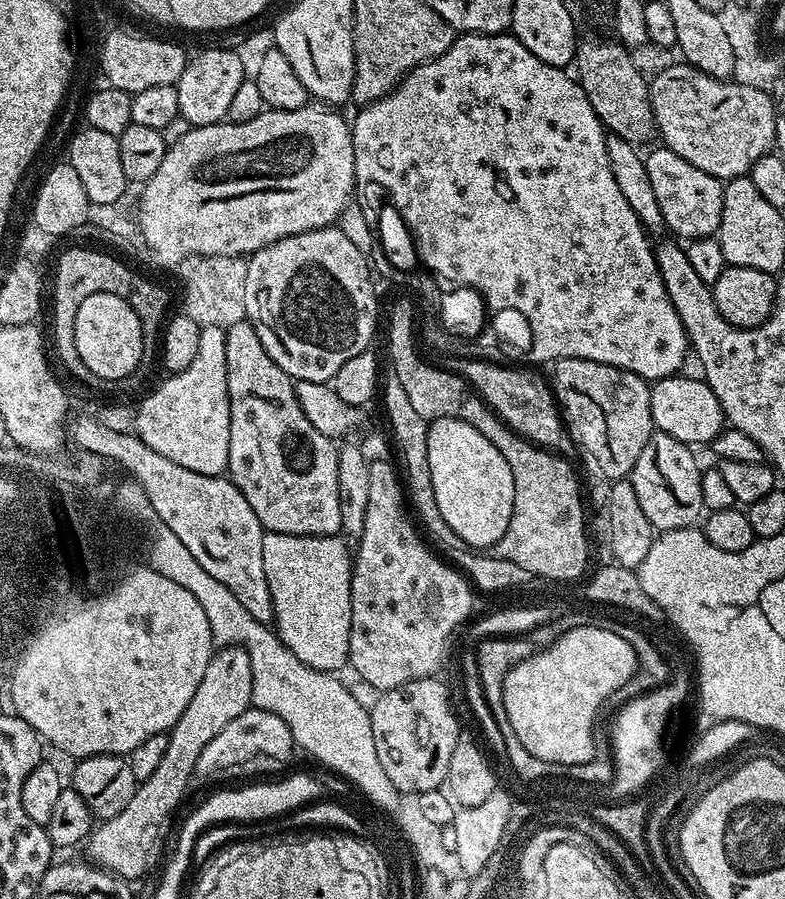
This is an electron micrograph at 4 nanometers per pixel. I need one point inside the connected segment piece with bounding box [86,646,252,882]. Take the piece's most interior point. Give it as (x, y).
(129, 845)

